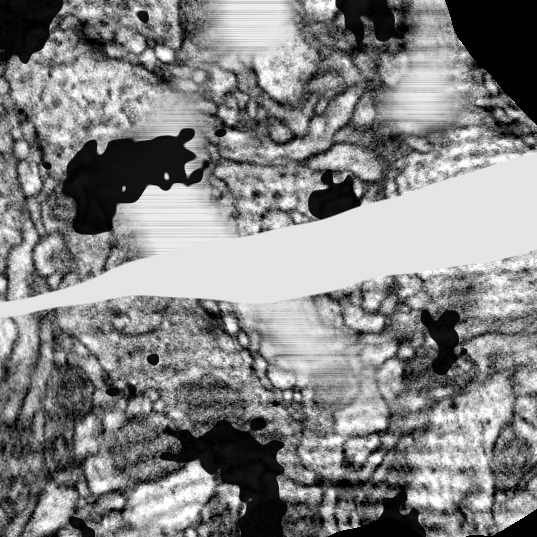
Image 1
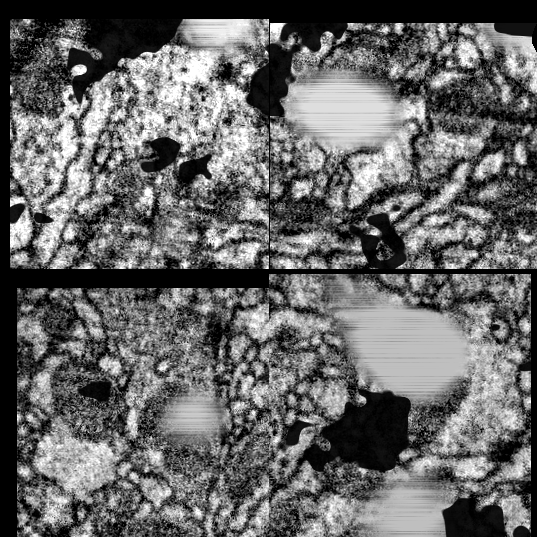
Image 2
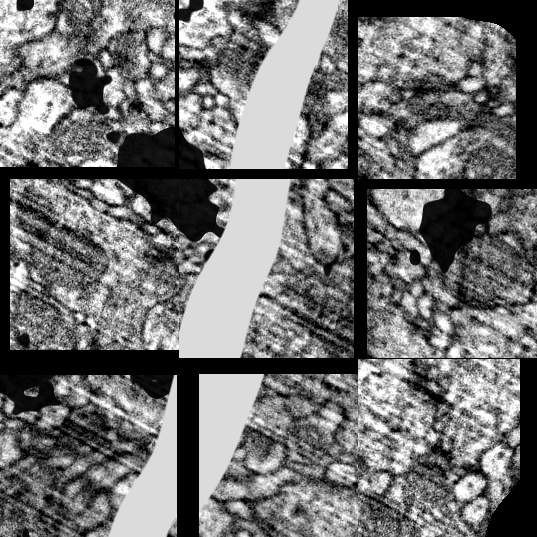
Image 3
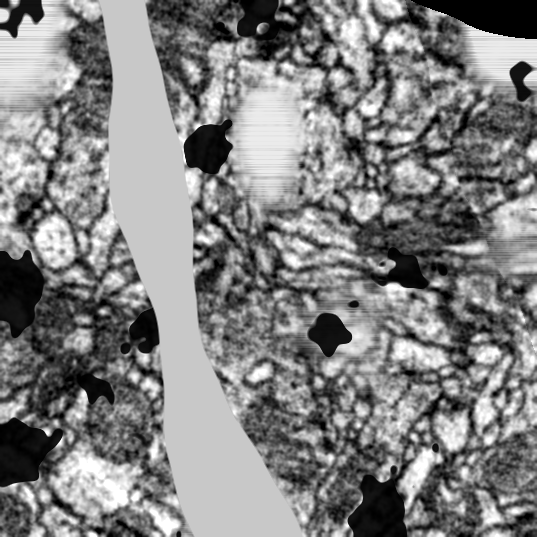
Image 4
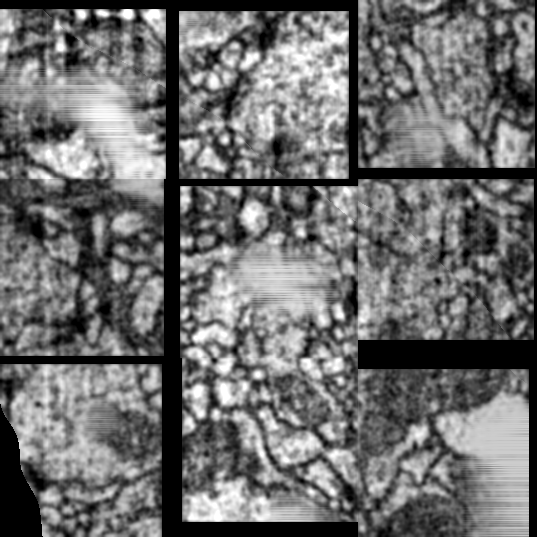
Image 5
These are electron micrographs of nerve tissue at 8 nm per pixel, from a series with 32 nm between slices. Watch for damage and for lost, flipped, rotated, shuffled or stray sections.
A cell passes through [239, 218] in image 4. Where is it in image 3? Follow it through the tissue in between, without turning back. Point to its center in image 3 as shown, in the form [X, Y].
[299, 407]

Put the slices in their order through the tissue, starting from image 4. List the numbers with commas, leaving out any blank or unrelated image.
4, 2, 5, 1, 3

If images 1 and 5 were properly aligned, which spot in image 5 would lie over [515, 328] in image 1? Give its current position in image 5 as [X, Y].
[102, 496]

